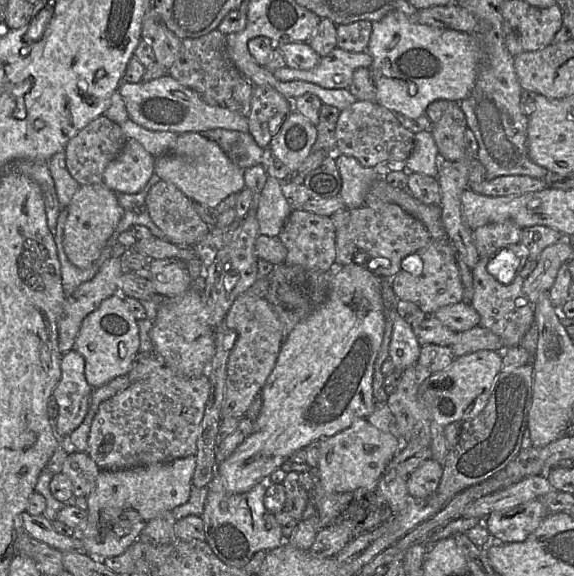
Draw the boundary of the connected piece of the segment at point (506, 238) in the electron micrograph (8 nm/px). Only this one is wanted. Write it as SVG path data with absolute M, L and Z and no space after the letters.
M513 221L490 223L473 231L479 257L491 257L500 249L520 243L522 229Z

